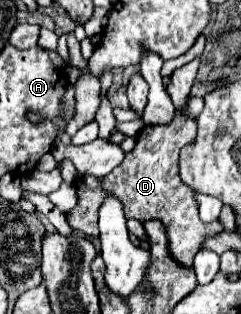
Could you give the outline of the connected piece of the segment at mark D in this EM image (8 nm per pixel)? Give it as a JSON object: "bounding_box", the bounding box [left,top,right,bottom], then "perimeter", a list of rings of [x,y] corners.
{"bounding_box":[67,115,223,267],"perimeter":[[[175,115],[171,123],[167,125],[145,125],[139,135],[135,149],[125,155],[123,163],[115,167],[109,175],[105,177],[77,177],[75,187],[79,191],[79,203],[73,211],[67,213],[69,225],[83,233],[85,237],[97,237],[97,209],[105,197],[105,193],[115,195],[121,199],[125,207],[125,217],[135,217],[139,221],[147,219],[161,219],[167,227],[169,235],[169,245],[171,245],[171,255],[191,267],[195,253],[201,249],[201,241],[207,235],[219,233],[223,227],[221,223],[203,223],[197,213],[197,201],[193,195],[193,189],[187,189],[179,177],[179,151],[183,145],[191,143],[197,133],[197,123],[195,119]]]}

